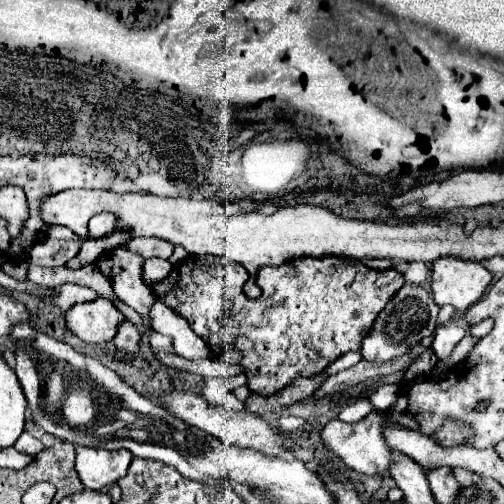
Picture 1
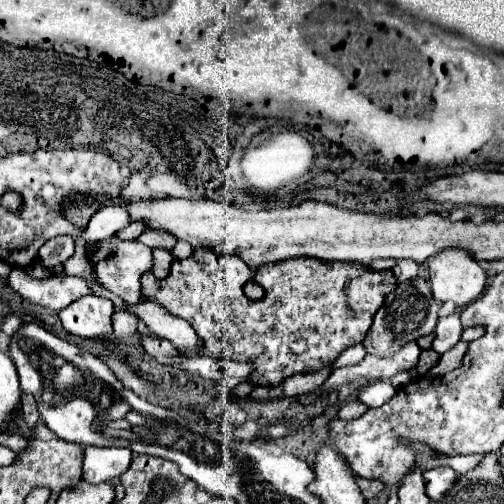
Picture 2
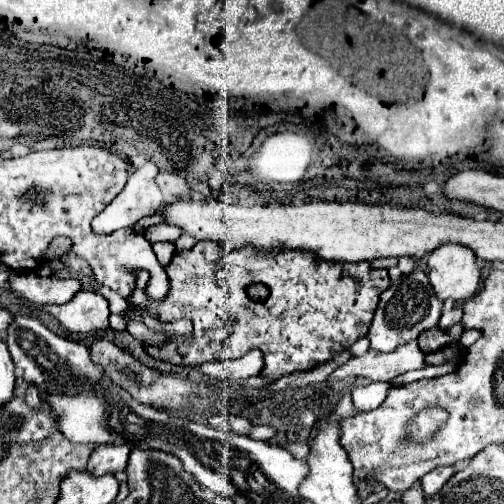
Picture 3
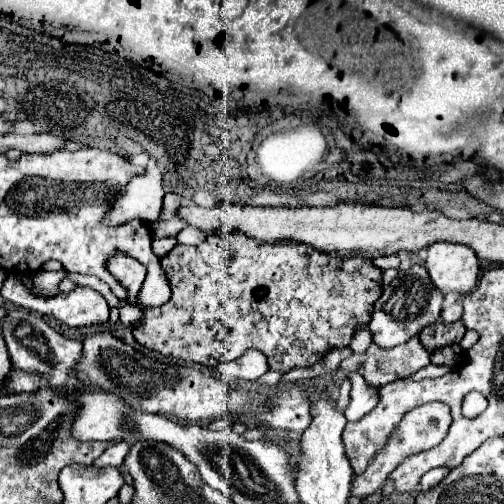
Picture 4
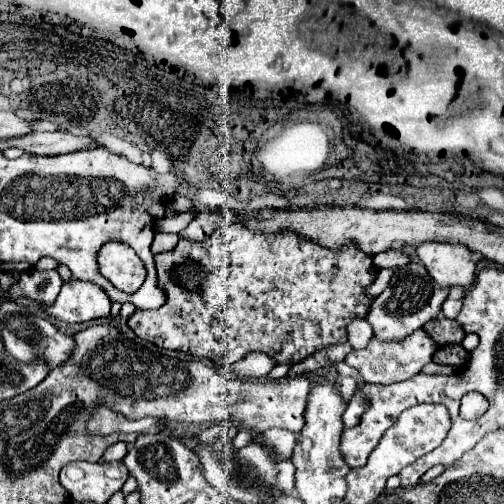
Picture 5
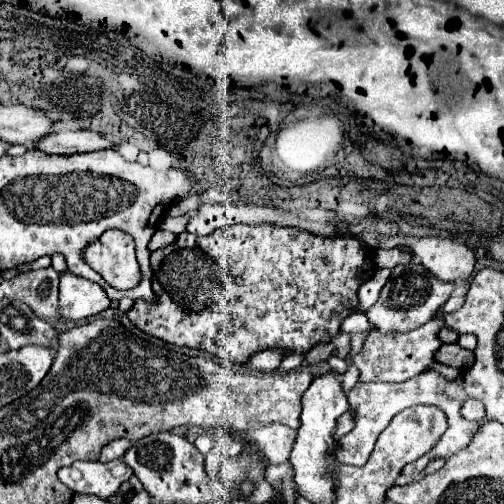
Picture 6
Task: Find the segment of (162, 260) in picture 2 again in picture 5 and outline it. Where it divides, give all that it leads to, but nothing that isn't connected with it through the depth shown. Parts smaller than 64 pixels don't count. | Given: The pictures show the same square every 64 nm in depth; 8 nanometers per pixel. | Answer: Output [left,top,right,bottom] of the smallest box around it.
[152,232,178,254]

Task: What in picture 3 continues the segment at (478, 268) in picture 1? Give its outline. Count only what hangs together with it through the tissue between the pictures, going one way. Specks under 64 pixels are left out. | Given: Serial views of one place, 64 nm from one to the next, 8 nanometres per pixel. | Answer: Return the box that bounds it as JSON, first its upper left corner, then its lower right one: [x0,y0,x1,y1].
[428,244,480,300]

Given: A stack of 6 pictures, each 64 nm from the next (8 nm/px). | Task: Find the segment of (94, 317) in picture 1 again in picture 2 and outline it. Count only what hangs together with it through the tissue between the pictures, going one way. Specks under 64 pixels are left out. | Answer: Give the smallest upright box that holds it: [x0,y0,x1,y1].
[58,294,114,338]

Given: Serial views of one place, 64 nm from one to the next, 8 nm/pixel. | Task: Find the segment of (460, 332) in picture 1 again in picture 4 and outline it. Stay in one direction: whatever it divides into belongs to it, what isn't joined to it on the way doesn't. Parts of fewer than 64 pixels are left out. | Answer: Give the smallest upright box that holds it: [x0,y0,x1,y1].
[442,302,462,322]

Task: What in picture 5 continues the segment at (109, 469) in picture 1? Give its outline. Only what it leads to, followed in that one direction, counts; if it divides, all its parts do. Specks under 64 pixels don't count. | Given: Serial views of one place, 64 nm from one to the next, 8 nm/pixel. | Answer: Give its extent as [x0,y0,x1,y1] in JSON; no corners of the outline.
[100,442,126,462]

